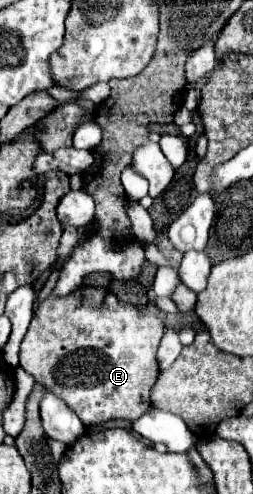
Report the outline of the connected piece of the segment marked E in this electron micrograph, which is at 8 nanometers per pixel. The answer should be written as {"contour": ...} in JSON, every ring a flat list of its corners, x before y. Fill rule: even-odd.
{"contour":[[78,288,68,296,48,296,36,310,20,346,20,366,46,390,64,400,86,424,108,420,138,420,150,408,150,388,158,378,156,350,164,336,164,322,158,316,142,314,134,306,120,302,114,294,98,288]]}

